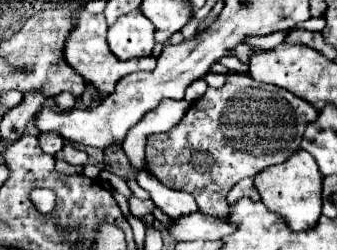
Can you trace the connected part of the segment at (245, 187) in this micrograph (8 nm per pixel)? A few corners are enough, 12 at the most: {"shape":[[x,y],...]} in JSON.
{"shape":[[253,179],[241,181],[229,191],[227,201],[247,197],[259,201],[259,193],[253,185]]}

